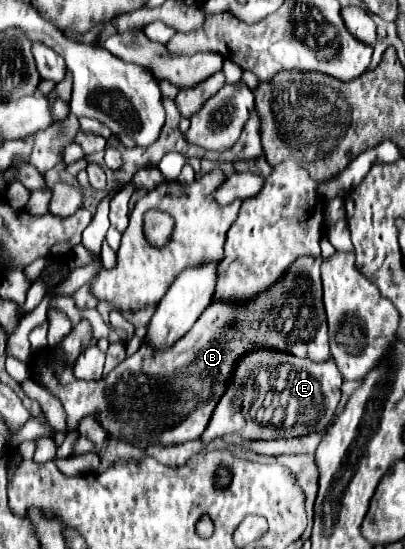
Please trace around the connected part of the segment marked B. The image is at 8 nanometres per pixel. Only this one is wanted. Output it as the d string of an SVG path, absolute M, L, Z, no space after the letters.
M302 256L290 264L284 276L258 298L248 302L242 300L240 304L228 304L228 300L210 304L192 330L170 348L152 348L150 344L142 344L136 354L128 356L114 372L108 374L108 378L100 382L82 382L72 376L74 358L93 339L91 326L86 320L82 320L62 340L68 366L44 352L36 356L32 372L36 372L36 382L52 392L64 406L94 406L94 412L86 416L98 414L106 432L118 440L134 446L156 444L156 440L160 444L196 440L206 430L220 396L226 392L236 360L240 360L246 352L252 352L252 348L288 352L312 362L328 360L330 348L322 306L320 264L320 256Z

